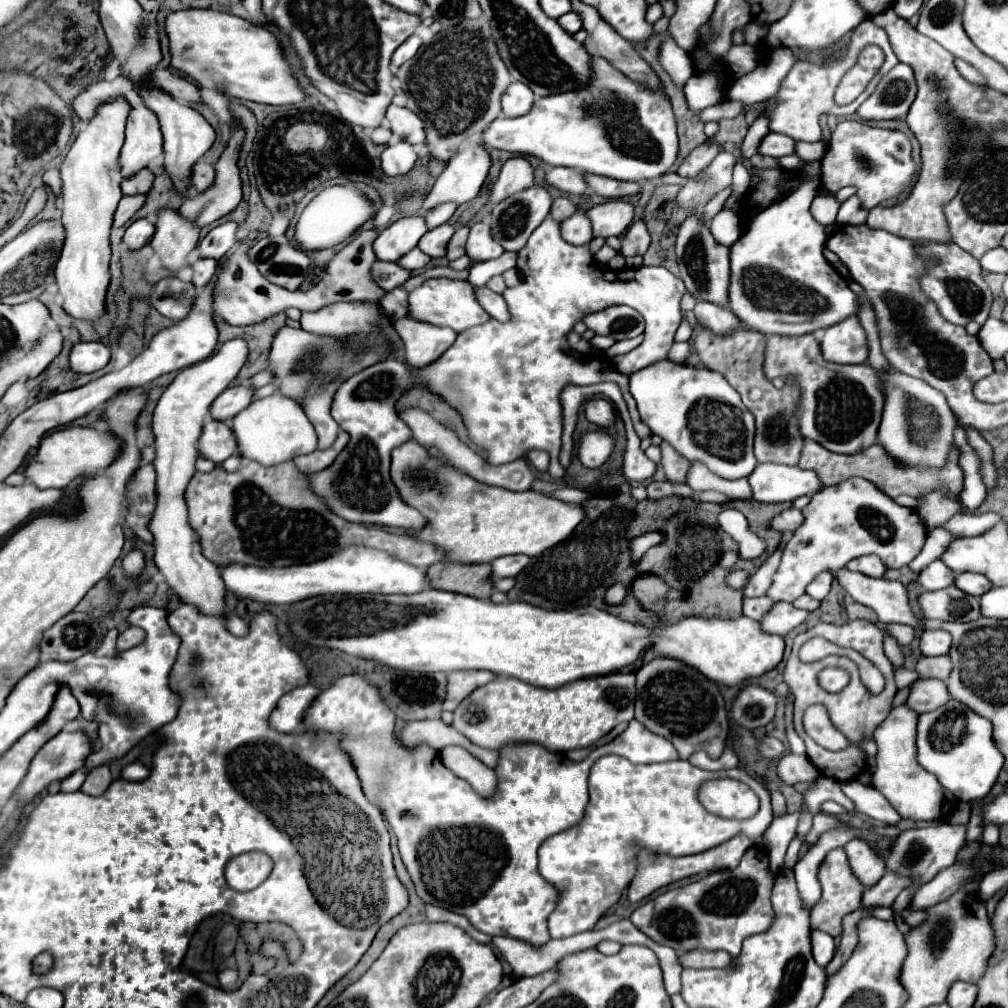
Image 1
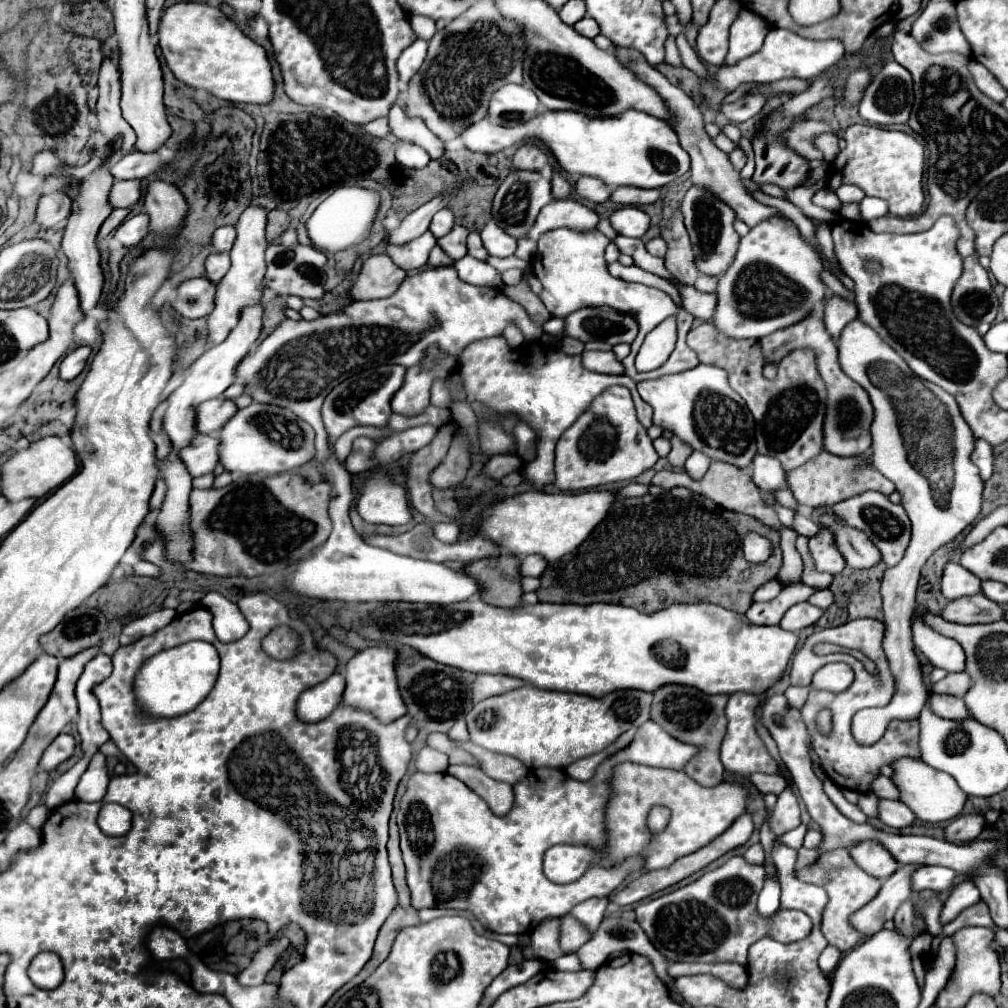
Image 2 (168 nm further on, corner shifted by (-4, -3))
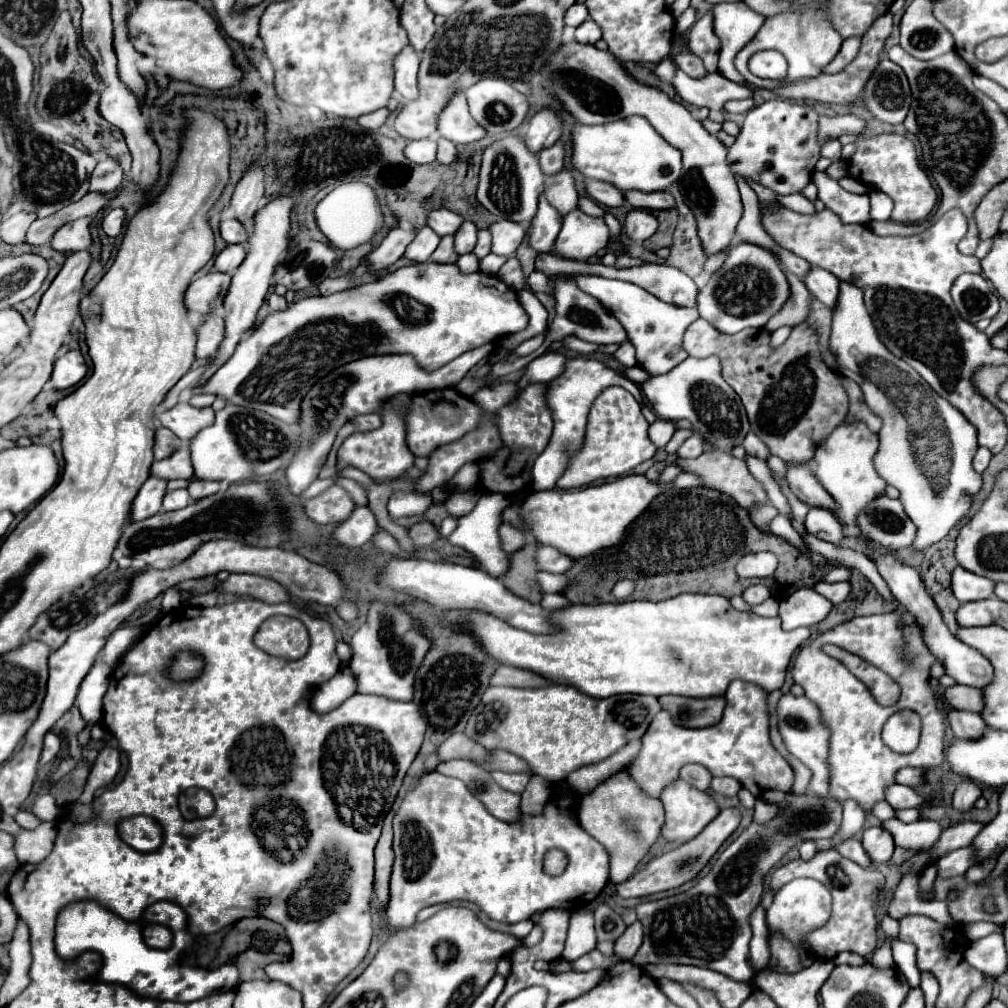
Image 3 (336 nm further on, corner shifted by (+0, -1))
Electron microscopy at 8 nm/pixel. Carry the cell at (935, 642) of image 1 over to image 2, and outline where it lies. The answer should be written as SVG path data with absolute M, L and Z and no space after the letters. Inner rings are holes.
M918 613L912 617L912 633L914 633L914 645L924 653L924 657L934 667L942 667L948 673L964 671L966 655L964 655L962 647L958 645L958 641L944 637L940 633L936 633L934 629L926 627L920 621Z

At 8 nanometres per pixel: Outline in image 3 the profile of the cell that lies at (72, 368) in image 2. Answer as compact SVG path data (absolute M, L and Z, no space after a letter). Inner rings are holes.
M66 351L54 363L54 373L52 373L54 389L74 387L86 377L86 373L88 373L88 365L86 365L82 353L80 351Z

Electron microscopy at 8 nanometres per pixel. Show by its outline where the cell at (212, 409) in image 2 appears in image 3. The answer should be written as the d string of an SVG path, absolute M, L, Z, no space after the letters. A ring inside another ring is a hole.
M178 403L172 409L160 413L158 419L176 437L180 437L182 441L190 441L194 439L198 429L208 427L214 421L214 411L210 407L198 409L198 407L192 407L190 403Z

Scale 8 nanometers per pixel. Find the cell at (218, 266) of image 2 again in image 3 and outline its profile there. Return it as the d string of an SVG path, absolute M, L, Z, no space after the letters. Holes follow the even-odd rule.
M228 245L228 247L216 257L214 267L216 267L218 271L222 271L222 273L228 273L228 271L234 271L234 269L242 263L244 257L246 257L246 251L244 251L242 245Z

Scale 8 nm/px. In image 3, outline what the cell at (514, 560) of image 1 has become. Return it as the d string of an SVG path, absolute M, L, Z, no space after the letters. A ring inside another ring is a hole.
M540 547L538 549L538 569L540 571L548 571L548 573L564 573L574 565L574 557L564 555L562 551L558 551L556 547Z

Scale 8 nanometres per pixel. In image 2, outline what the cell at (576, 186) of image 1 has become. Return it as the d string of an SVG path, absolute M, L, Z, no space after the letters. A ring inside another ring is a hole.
M578 177L576 185L574 185L576 193L588 201L594 201L594 203L602 203L610 197L610 185L602 183L600 179L596 177Z

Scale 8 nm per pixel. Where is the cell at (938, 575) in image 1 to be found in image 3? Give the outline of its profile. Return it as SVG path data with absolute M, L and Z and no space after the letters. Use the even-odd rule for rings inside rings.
M962 567L954 569L952 591L954 591L956 599L960 599L960 603L990 599L990 597L994 597L994 587L996 587L996 583L986 577L974 575Z

